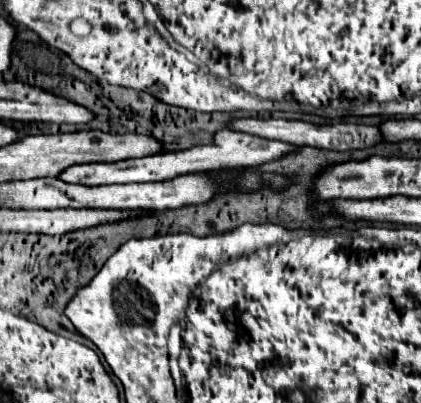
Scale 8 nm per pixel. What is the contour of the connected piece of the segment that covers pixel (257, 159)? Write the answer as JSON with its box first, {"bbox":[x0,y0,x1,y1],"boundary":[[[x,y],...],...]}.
{"bbox":[57,130,299,186],"boundary":[[[225,130],[225,144],[211,144],[211,146],[195,146],[189,150],[177,150],[177,152],[161,152],[147,158],[131,158],[111,164],[81,164],[71,166],[63,170],[57,178],[69,184],[81,184],[81,186],[103,186],[103,184],[129,184],[129,182],[161,182],[171,180],[181,174],[189,172],[207,172],[207,170],[239,170],[239,168],[255,168],[267,162],[275,162],[287,154],[299,152],[299,146],[267,140],[251,134],[241,132],[229,132]]]}

